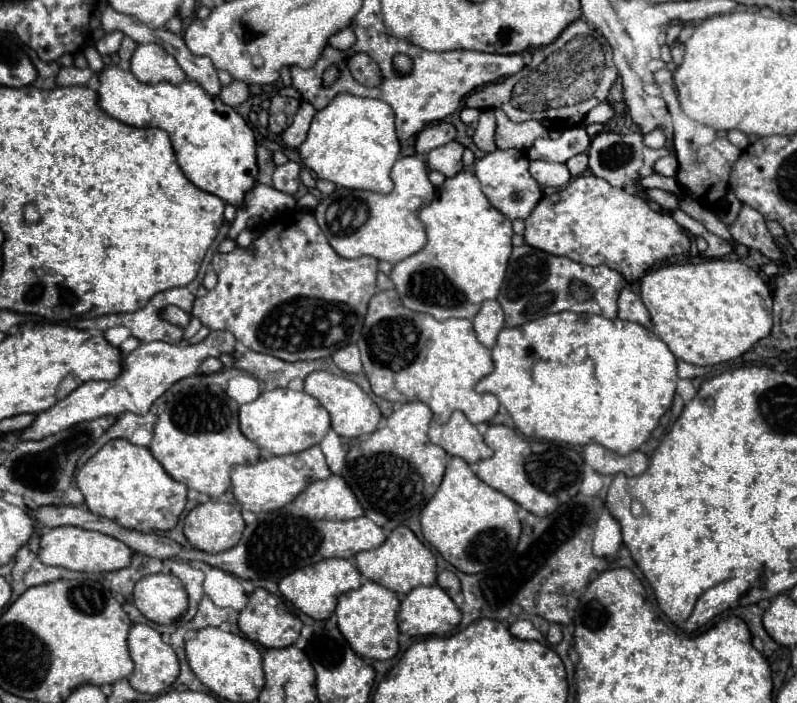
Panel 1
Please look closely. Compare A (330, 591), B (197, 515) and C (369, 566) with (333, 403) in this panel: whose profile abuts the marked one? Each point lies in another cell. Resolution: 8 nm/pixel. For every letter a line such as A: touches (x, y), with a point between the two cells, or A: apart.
A: apart
B: apart
C: apart

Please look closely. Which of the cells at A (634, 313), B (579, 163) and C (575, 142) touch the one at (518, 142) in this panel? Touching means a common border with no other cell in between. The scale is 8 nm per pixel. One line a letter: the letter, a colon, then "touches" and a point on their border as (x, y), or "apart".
A: apart
B: apart
C: touches (535, 140)

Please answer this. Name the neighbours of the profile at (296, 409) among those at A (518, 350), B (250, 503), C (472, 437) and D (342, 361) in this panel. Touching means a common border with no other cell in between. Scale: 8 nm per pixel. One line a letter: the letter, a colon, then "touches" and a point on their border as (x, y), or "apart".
A: apart
B: touches (306, 448)
C: apart
D: apart

